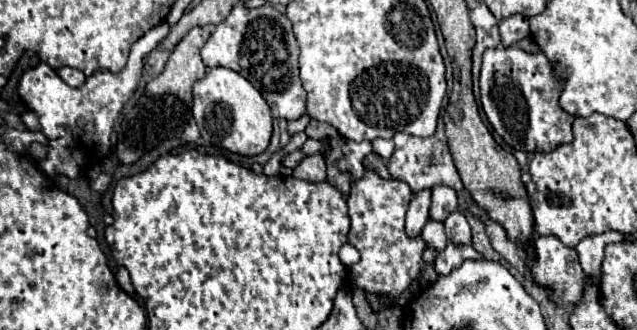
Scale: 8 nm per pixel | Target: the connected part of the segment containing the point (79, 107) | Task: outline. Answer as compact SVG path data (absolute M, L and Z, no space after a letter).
M161 23L147 31L141 39L135 41L131 47L129 59L125 67L117 73L113 71L95 71L81 87L69 87L61 77L57 77L55 69L51 69L45 63L39 63L33 69L27 69L17 85L17 93L21 95L23 103L29 111L33 111L39 117L41 133L47 139L47 157L45 159L33 159L37 167L47 175L65 175L69 179L77 179L89 163L99 163L109 153L109 135L113 129L115 119L119 117L123 105L129 101L129 97L135 93L141 71L143 71L143 59L147 53L155 49L159 41L163 41L169 33L169 25Z

